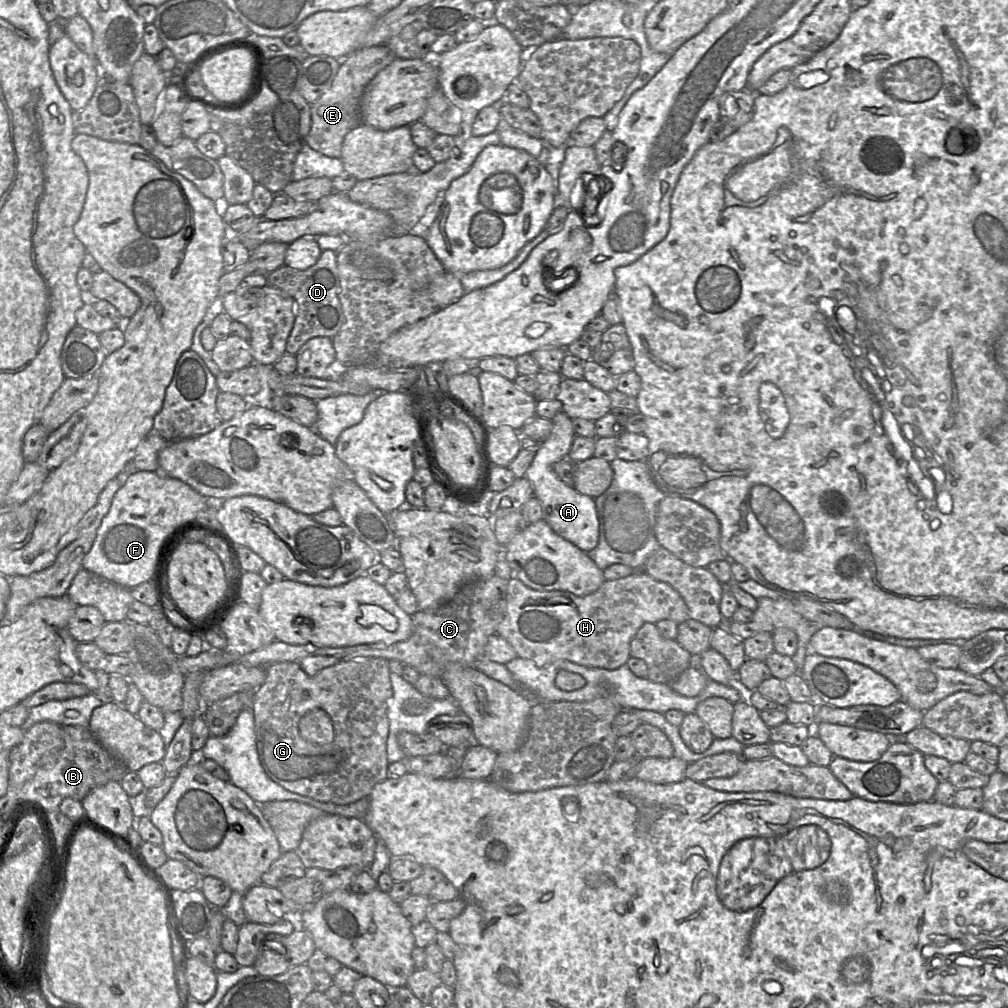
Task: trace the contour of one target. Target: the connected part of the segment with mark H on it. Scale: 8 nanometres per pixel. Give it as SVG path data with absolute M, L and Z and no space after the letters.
M644 571L615 580L606 580L595 592L577 596L569 591L538 591L516 577L508 581L507 606L497 634L505 638L517 655L533 660L538 666L557 660L569 660L580 665L614 670L625 665L630 657L630 643L645 623L671 620L680 624L688 619L689 610L681 595L669 584L652 578Z

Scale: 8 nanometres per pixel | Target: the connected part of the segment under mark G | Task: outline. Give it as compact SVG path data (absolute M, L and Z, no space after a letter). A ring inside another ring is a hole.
M365 657L356 658L349 661L339 662L337 664L325 667L314 675L307 674L304 669L295 662L280 662L266 667L266 679L264 683L258 687L253 695L253 714L256 735L256 745L260 763L268 777L286 790L307 796L320 802L333 803L336 805L346 805L354 803L363 797L368 797L373 787L380 781L388 777L388 758L387 758L387 739L389 735L389 720L387 717L387 708L393 689L390 680L389 660L381 657ZM320 708L325 710L333 724L334 739L326 745L318 745L316 743L305 740L299 731L300 719L309 711Z

